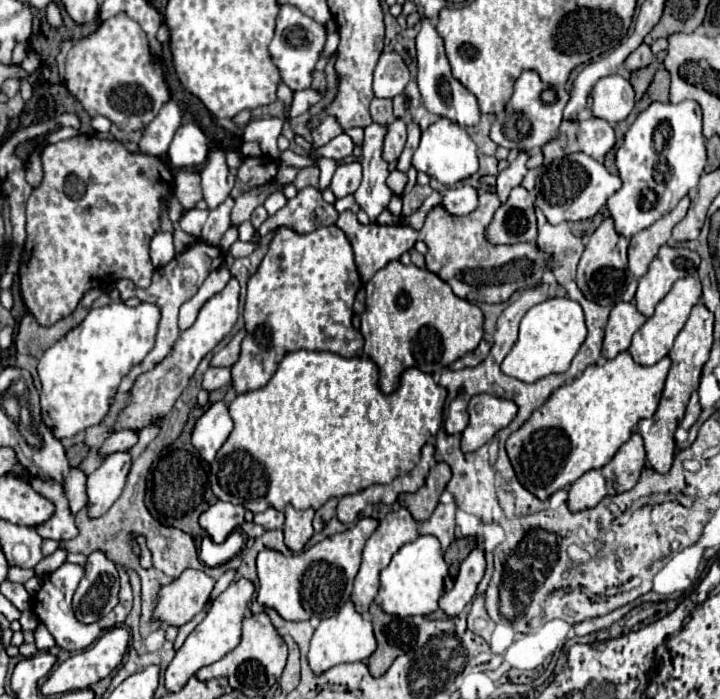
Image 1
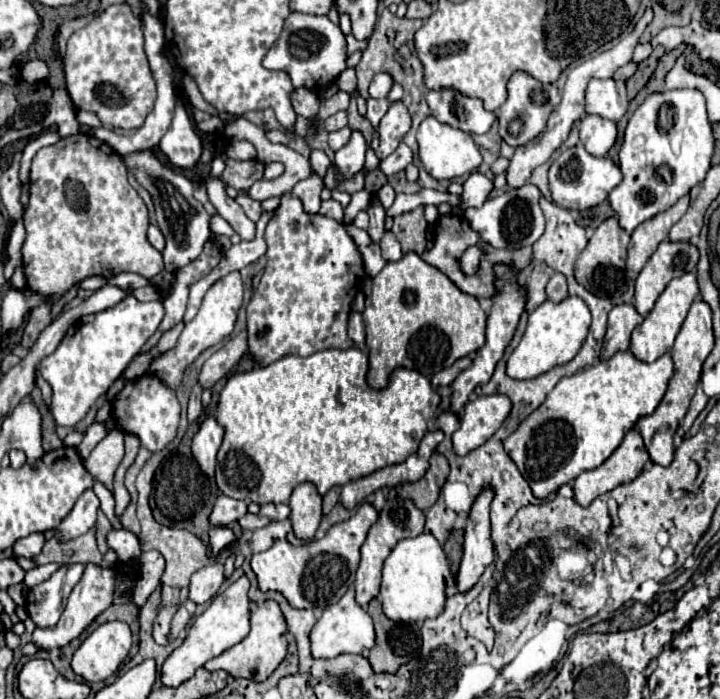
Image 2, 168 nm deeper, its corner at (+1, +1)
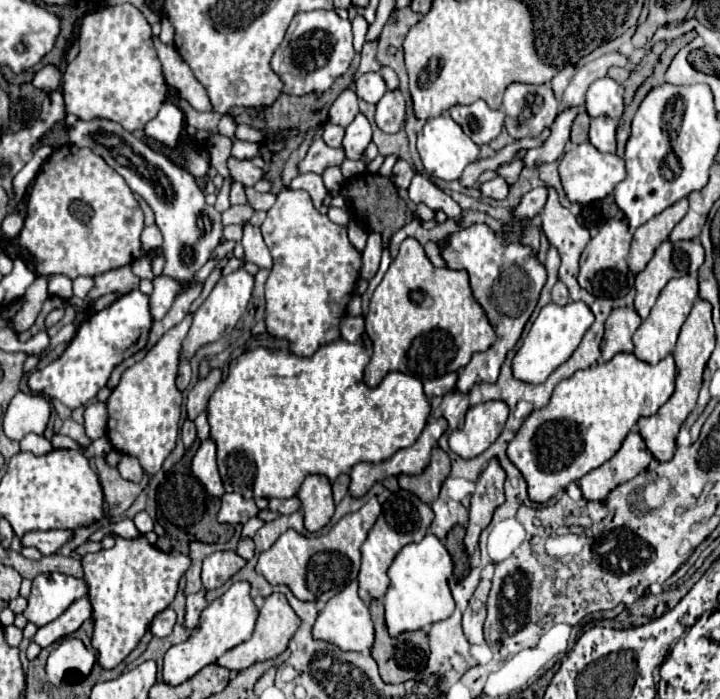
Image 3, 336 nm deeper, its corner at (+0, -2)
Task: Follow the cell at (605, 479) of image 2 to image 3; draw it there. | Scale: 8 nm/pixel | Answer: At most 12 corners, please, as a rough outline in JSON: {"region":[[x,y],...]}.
{"region":[[637,431],[579,481],[587,501],[645,471],[653,455]]}

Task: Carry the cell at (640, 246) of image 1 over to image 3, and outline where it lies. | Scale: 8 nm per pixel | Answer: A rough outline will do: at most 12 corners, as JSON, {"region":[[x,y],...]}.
{"region":[[687,199],[637,227],[627,265],[645,269],[655,249],[685,217]]}

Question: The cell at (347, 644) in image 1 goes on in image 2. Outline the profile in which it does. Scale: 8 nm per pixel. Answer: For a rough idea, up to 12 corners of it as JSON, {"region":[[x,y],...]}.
{"region":[[350,588],[310,632],[312,656],[362,654],[372,618]]}

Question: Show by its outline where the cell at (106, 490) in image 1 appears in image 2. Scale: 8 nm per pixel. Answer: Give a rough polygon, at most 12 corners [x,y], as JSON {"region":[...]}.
{"region":[[88,488],[62,520],[64,540],[86,534],[100,510],[100,500]]}

